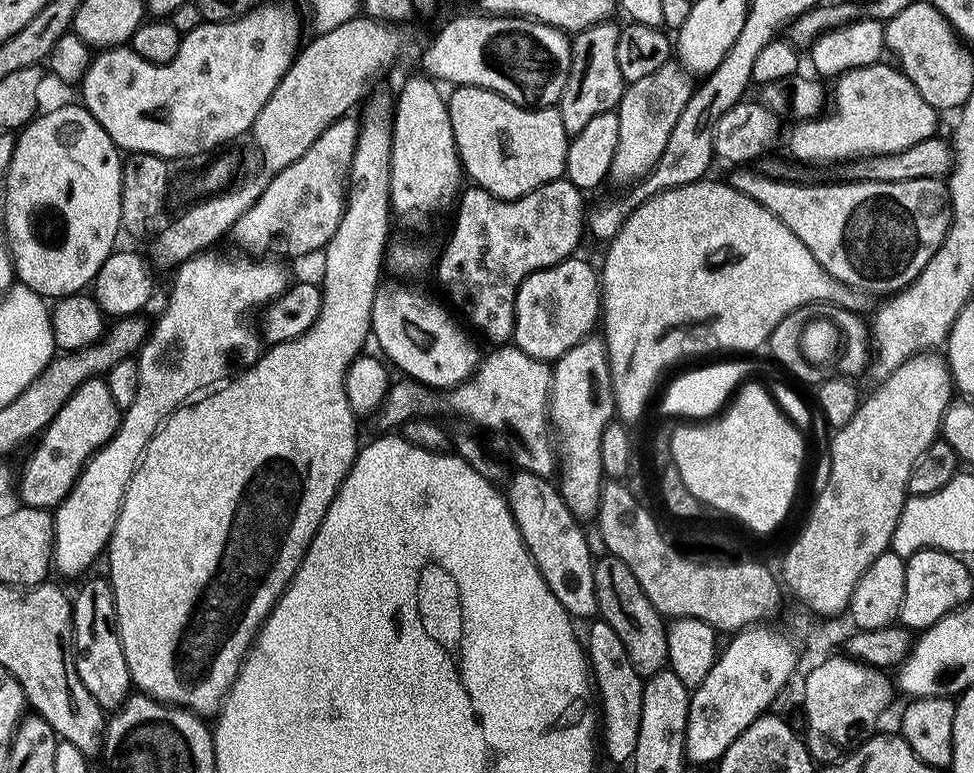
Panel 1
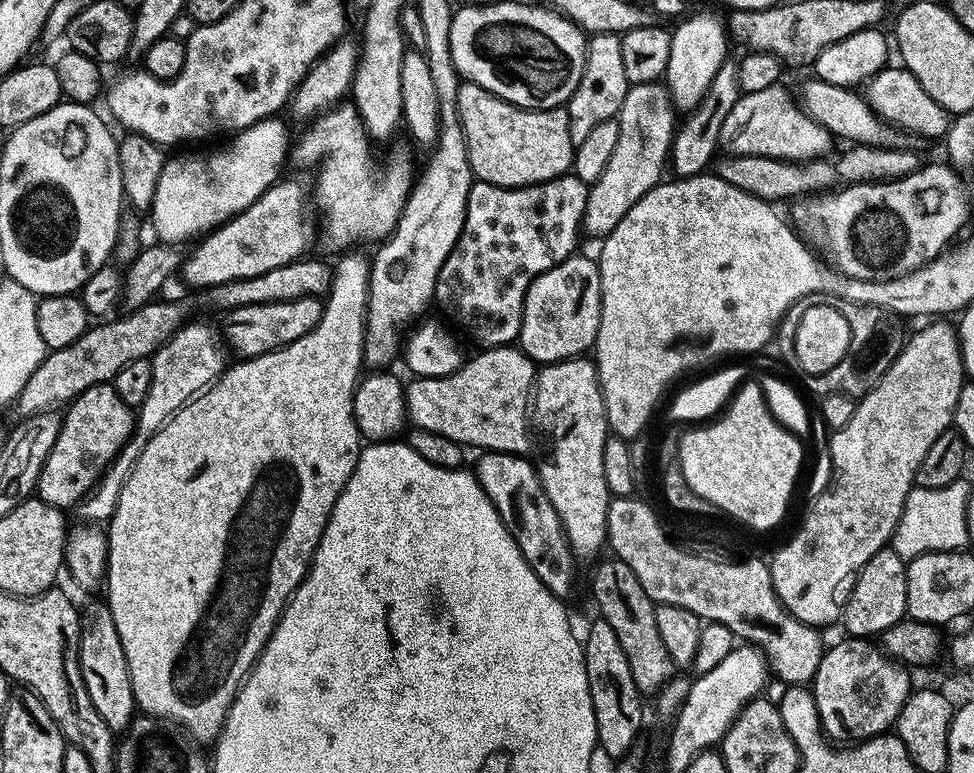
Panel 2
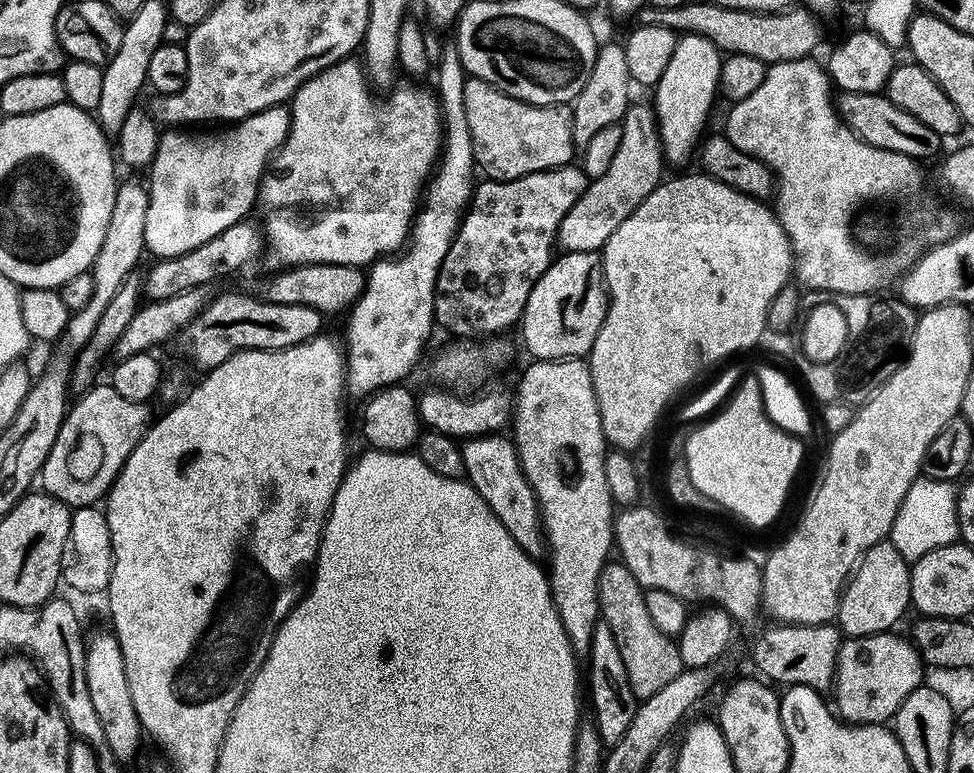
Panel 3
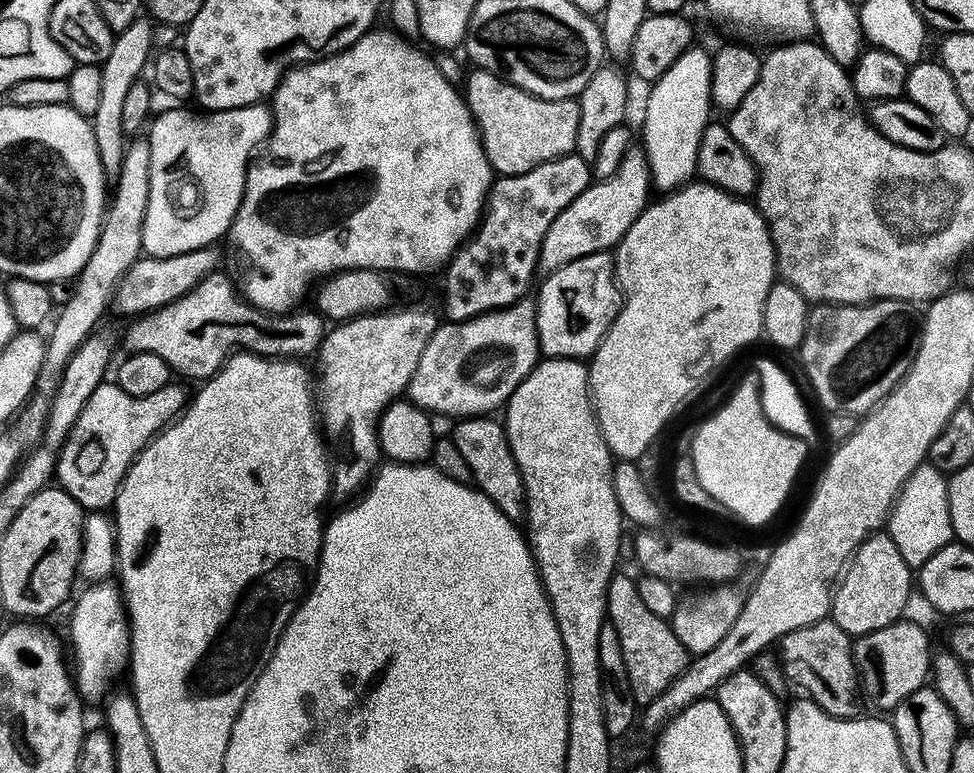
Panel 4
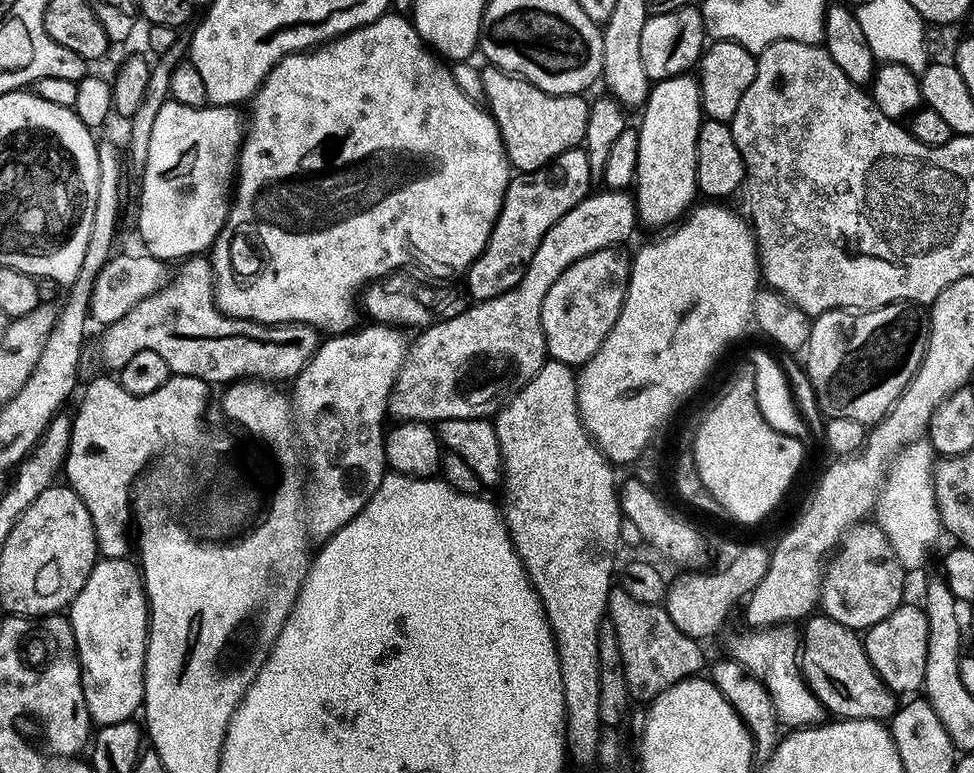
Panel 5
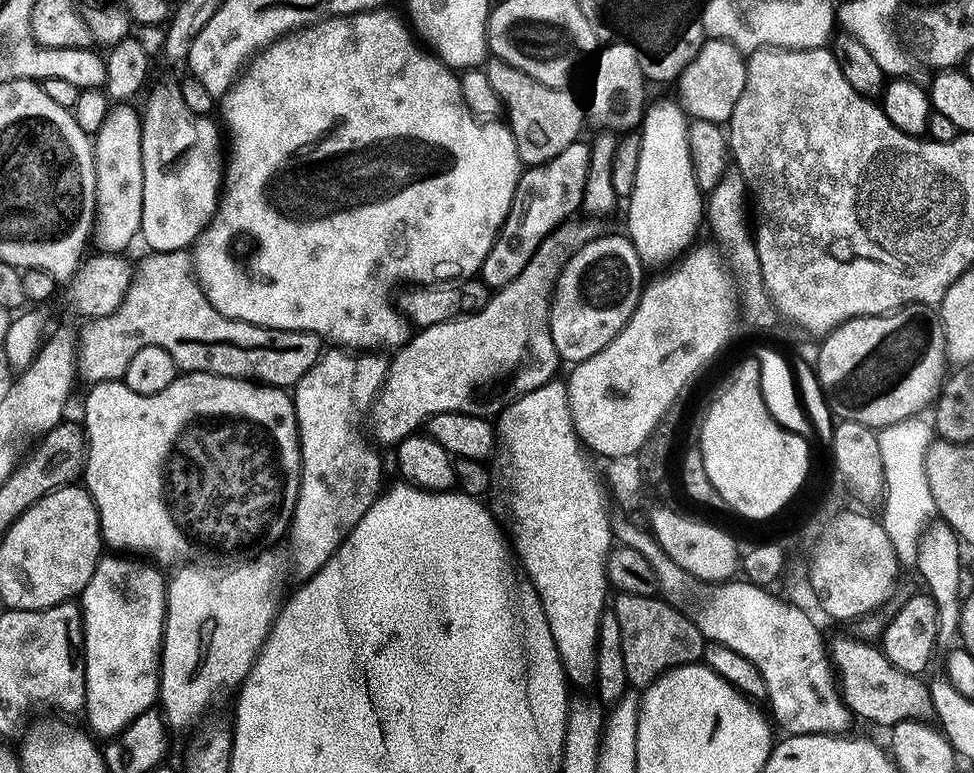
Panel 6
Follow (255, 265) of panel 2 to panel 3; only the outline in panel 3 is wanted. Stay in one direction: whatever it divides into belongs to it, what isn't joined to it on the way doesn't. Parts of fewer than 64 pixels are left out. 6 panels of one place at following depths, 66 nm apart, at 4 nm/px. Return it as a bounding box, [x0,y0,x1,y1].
[142,222,266,301]

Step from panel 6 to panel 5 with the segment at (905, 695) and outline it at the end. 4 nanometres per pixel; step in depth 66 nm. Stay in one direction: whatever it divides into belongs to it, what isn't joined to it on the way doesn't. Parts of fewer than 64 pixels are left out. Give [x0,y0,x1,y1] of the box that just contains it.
[800,614,898,720]

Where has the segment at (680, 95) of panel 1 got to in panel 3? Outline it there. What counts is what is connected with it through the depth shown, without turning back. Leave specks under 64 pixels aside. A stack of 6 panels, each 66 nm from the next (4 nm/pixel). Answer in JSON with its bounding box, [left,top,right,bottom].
[558,103,666,252]

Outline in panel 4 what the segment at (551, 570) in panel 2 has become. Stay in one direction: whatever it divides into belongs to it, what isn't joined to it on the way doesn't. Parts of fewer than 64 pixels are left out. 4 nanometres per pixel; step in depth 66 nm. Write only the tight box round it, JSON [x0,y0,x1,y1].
[450,415,526,522]

